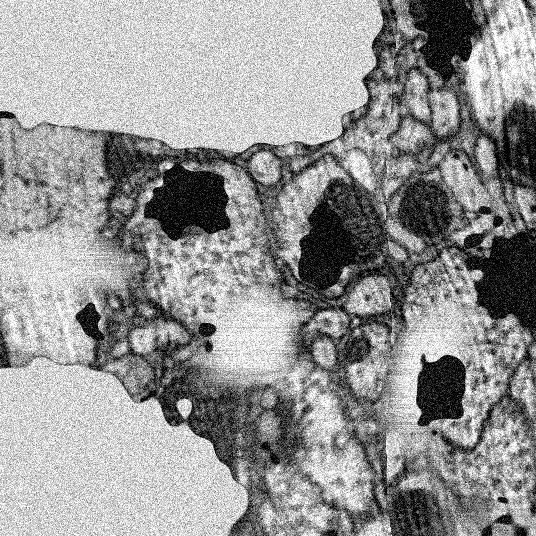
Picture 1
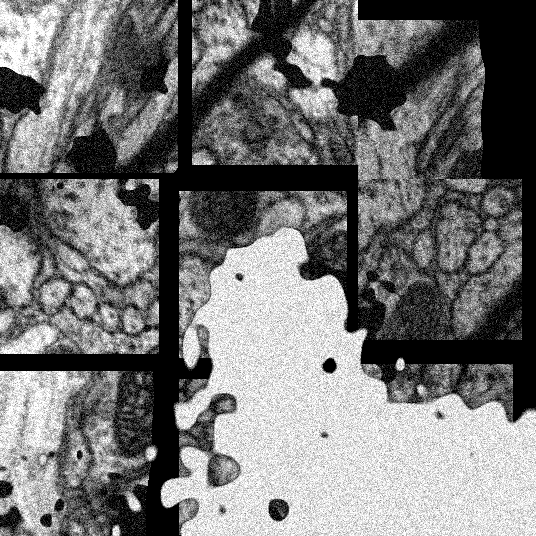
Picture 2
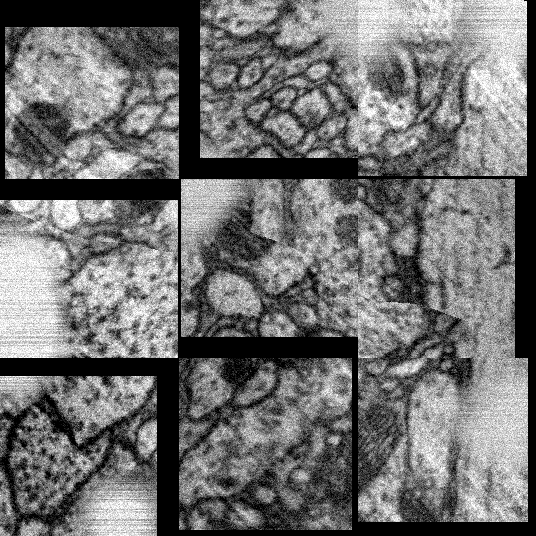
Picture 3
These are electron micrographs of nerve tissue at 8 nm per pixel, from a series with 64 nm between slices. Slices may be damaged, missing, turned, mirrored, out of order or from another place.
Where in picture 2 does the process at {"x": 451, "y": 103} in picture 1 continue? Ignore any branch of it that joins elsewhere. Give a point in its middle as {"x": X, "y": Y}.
{"x": 54, "y": 293}

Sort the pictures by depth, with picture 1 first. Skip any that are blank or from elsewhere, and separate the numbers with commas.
1, 3, 2

